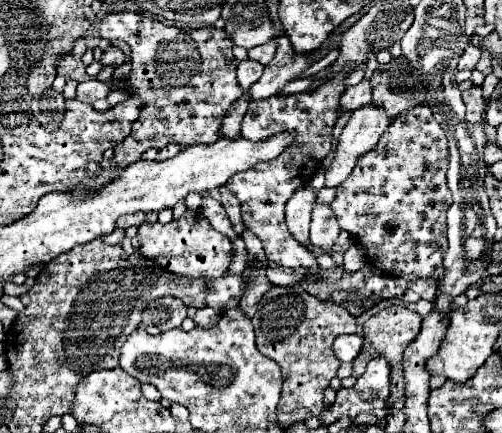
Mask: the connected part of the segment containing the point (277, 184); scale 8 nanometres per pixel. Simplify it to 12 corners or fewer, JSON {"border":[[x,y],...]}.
{"border":[[349,72],[249,104],[241,136],[293,142],[231,176],[245,228],[277,266],[317,268],[285,202],[331,152]]}

